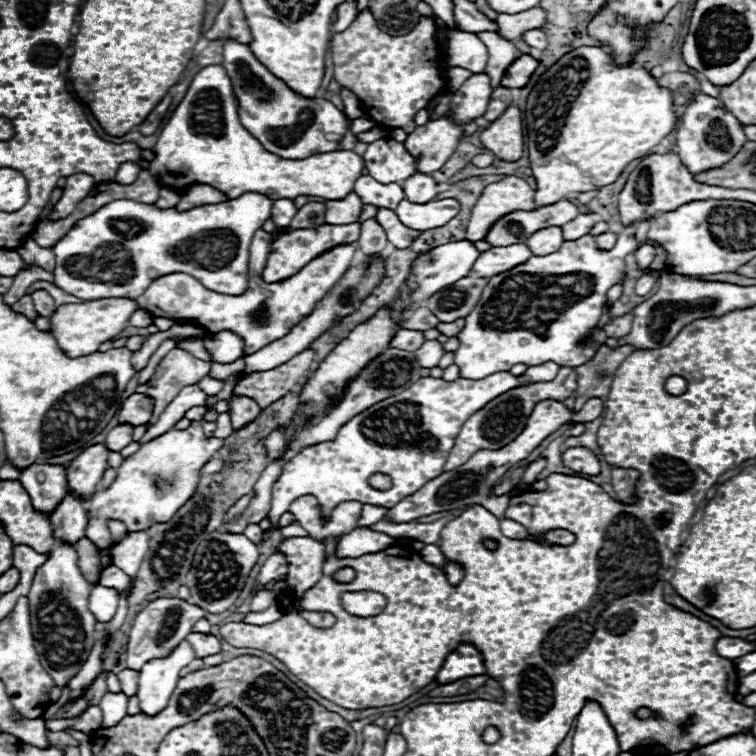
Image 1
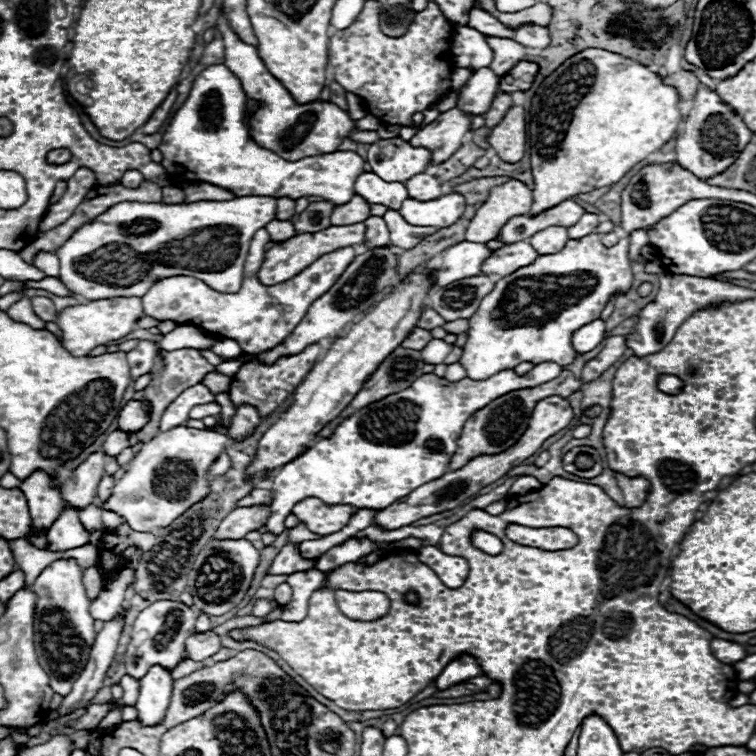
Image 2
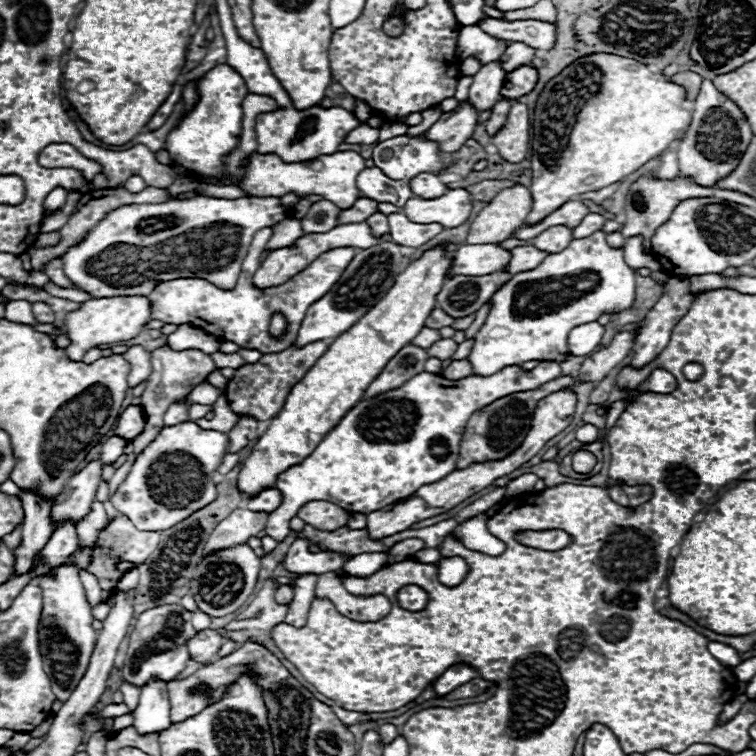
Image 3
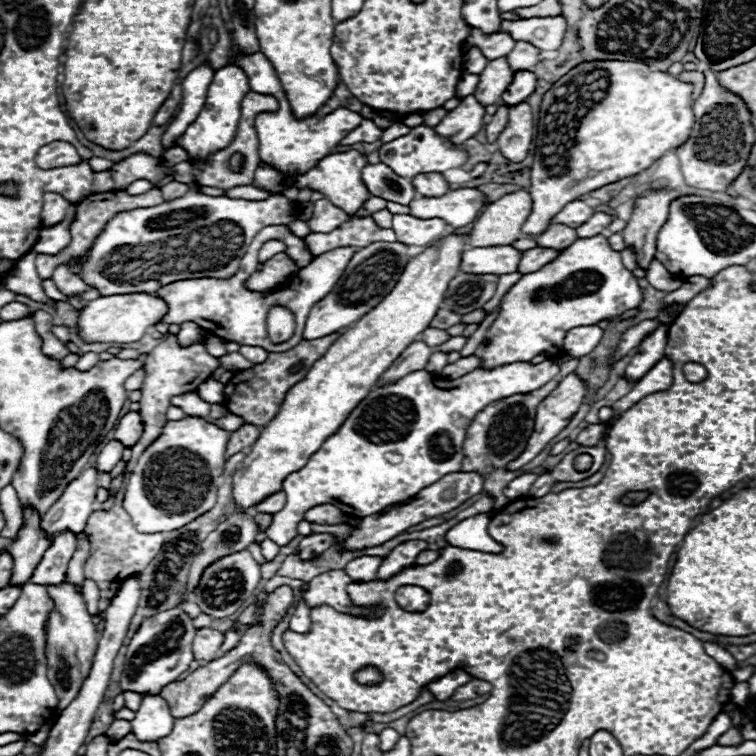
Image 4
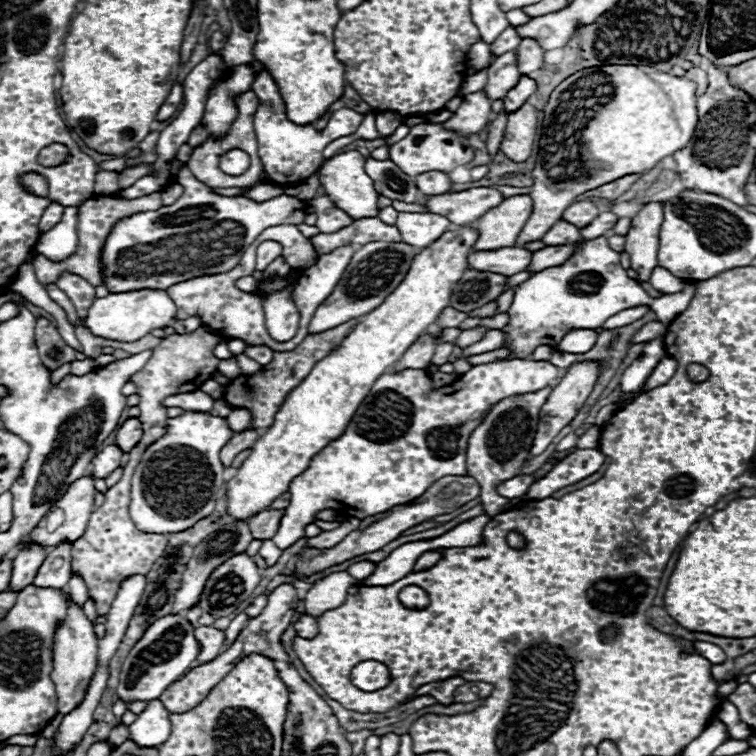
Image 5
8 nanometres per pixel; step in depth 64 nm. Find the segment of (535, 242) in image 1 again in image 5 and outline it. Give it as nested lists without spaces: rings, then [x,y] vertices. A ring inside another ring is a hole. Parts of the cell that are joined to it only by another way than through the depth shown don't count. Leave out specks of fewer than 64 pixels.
[[[560,220],[558,224],[554,224],[554,228],[550,228],[550,232],[546,232],[542,242],[546,246],[562,246],[578,242],[580,238],[580,228],[574,228],[574,224],[566,224],[566,220]]]

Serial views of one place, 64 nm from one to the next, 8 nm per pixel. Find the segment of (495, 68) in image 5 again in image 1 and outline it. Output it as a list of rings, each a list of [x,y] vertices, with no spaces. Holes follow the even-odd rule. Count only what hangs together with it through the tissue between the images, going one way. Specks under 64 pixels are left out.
[[[486,72],[472,74],[454,94],[450,102],[450,112],[454,114],[454,120],[458,124],[470,122],[474,118],[484,116],[488,102],[490,102],[490,92],[492,92],[490,76]]]

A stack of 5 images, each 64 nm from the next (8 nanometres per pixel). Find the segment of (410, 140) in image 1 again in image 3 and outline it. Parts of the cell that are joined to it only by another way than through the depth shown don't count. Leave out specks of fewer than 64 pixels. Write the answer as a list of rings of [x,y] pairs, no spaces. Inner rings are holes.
[[[464,100],[452,112],[444,112],[442,118],[426,132],[426,136],[438,142],[444,152],[456,152],[474,134],[476,126],[478,110]]]

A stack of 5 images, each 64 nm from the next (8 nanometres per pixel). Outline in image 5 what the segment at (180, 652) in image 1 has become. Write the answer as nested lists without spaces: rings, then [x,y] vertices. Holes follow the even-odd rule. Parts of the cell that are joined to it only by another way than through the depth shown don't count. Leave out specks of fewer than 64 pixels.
[[[150,700],[148,708],[128,728],[130,740],[134,740],[140,748],[158,748],[170,736],[168,710],[160,700]]]

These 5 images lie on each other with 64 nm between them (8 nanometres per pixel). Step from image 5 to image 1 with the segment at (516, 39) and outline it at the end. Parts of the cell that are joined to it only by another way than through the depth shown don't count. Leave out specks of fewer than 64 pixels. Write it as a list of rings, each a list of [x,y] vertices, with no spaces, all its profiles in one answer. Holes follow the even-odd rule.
[[[450,30],[448,38],[448,64],[460,66],[470,70],[472,74],[478,74],[484,70],[488,62],[488,48],[474,32],[464,30]]]

